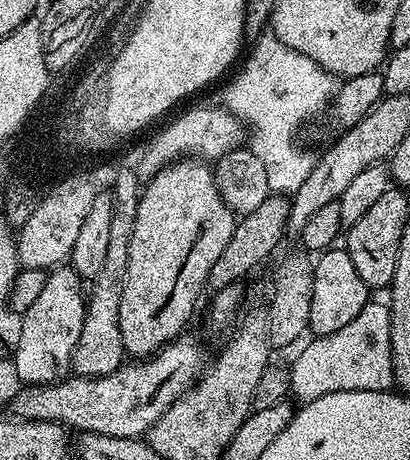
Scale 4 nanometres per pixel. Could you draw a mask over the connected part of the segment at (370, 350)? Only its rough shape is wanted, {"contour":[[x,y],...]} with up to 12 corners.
{"contour":[[369,301],[298,352],[298,403],[394,389],[391,316]]}

